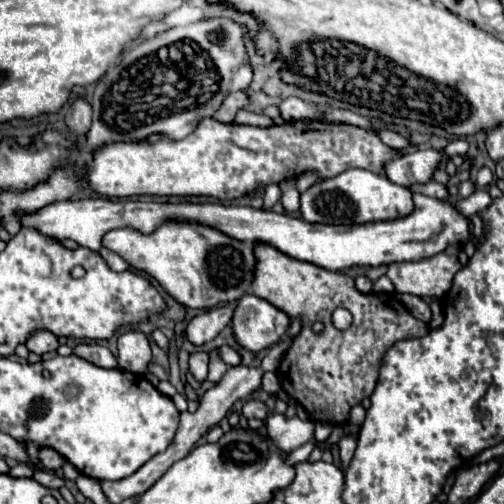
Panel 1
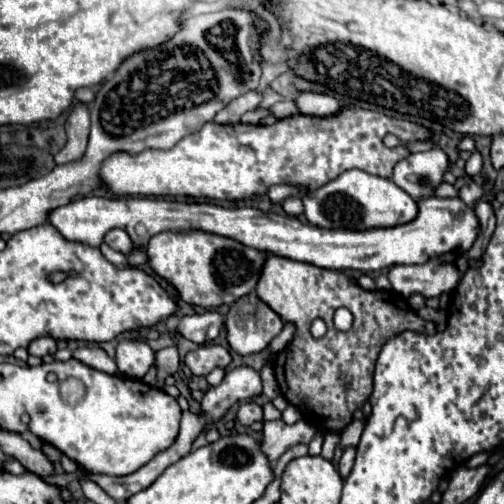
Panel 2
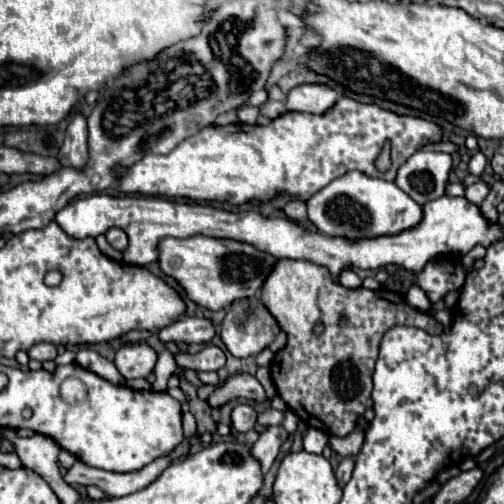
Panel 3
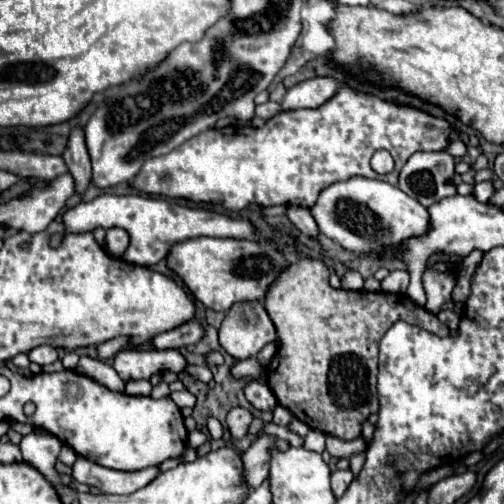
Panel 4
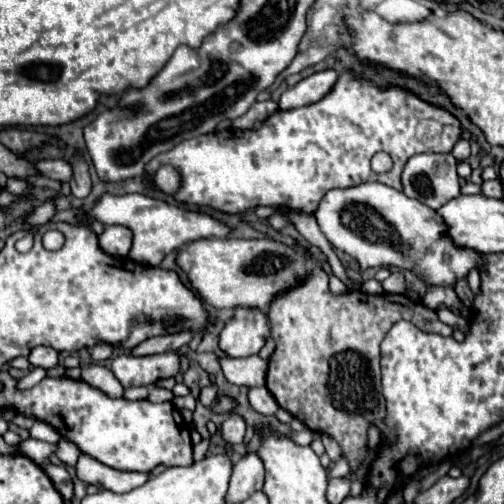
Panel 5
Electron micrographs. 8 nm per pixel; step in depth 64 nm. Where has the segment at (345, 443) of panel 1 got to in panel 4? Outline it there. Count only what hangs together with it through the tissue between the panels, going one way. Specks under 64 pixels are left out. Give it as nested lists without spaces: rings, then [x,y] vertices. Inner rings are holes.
[[[350,468],[348,470],[336,470],[332,474],[332,490],[334,490],[336,498],[340,498],[346,492],[348,484],[352,482],[352,478],[354,478],[354,474],[350,472]]]

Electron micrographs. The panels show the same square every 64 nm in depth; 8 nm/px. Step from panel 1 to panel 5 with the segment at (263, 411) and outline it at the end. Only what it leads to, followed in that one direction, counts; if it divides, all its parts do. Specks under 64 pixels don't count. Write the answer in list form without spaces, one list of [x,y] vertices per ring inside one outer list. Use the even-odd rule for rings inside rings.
[[[232,412],[232,414],[224,420],[220,432],[222,432],[222,436],[224,436],[224,440],[226,440],[228,444],[232,444],[232,446],[234,446],[234,444],[240,444],[240,442],[244,440],[244,434],[246,434],[246,420],[244,420],[240,414]]]

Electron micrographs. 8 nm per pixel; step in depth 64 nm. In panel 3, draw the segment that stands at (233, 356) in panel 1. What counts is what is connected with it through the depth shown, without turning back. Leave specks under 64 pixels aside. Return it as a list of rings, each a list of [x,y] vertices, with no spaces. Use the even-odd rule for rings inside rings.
[[[204,346],[198,354],[176,354],[176,362],[180,368],[190,368],[194,372],[208,372],[208,370],[220,370],[226,364],[226,354],[214,346]]]

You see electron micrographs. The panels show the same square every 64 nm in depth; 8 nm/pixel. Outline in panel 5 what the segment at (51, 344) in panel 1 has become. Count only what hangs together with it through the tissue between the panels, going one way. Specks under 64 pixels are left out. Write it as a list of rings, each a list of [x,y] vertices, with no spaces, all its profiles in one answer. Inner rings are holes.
[[[38,346],[30,352],[28,356],[32,366],[40,366],[40,368],[52,368],[58,364],[58,352],[54,348],[48,346]]]

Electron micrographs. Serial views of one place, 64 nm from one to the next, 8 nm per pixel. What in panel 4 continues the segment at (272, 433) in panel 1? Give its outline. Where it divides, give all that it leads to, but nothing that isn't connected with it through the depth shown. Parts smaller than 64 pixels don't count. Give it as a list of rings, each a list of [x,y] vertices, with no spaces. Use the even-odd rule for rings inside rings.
[[[262,434],[262,436],[258,436],[258,440],[242,454],[248,486],[258,488],[258,486],[264,482],[264,478],[268,476],[268,460],[270,460],[270,452],[274,450],[274,446],[276,446],[276,436]]]

